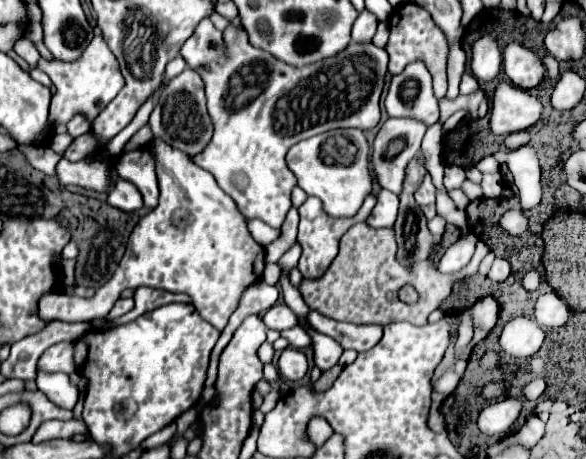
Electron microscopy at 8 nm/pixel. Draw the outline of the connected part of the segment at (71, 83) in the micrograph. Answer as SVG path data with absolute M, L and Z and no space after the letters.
M96 36L78 60L62 62L62 60L56 60L56 58L52 58L52 60L40 58L38 68L44 70L50 76L52 84L56 86L56 94L52 96L50 116L48 116L42 140L50 140L56 134L54 132L56 126L60 126L60 124L66 126L78 114L82 114L88 122L94 122L94 118L108 106L108 102L124 86L124 78L122 78L122 72L118 68L118 60L114 58L112 50L108 48L108 44L104 42L102 36Z

